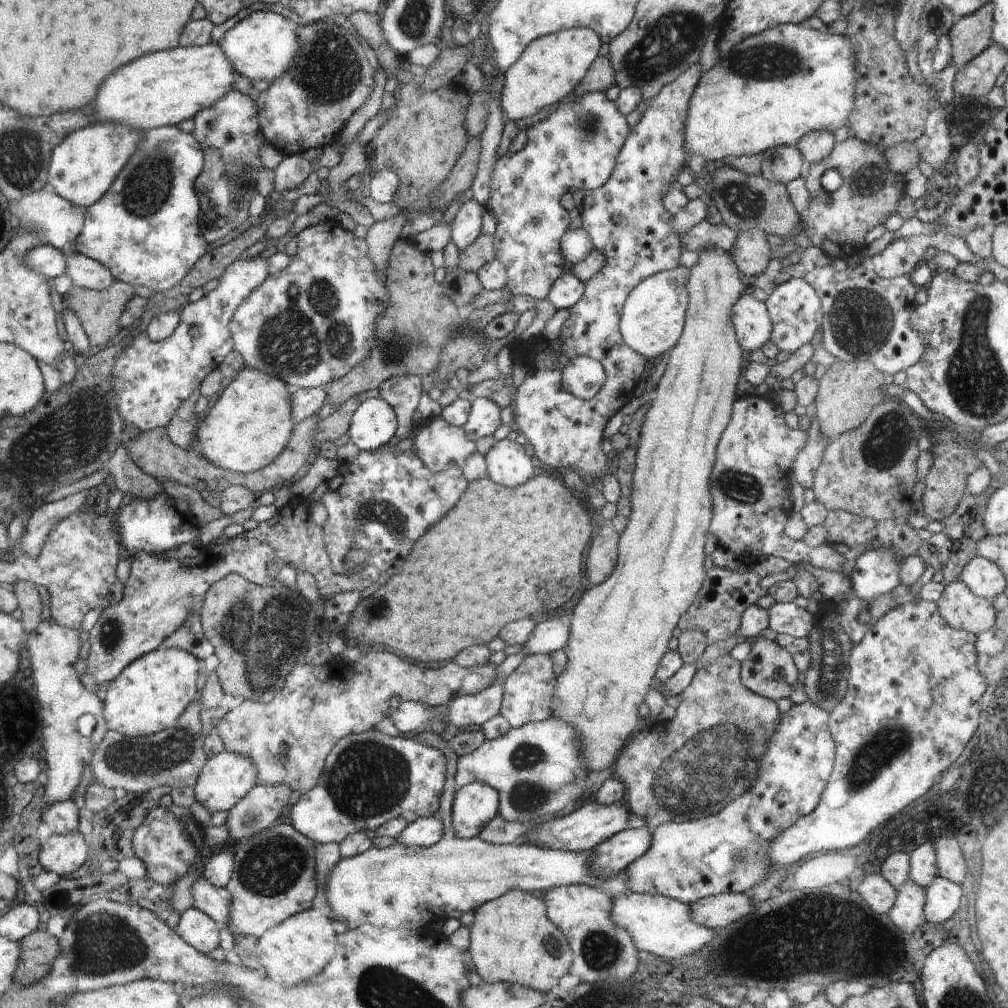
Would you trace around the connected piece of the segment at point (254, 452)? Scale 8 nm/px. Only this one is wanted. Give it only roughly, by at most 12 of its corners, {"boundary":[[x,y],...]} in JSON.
{"boundary":[[246,367],[200,422],[216,467],[260,471],[294,422],[286,383]]}

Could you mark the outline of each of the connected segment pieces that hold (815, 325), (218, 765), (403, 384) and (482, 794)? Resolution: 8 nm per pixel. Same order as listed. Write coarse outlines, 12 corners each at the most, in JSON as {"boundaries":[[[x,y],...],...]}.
{"boundaries":[[[802,278],[765,302],[771,342],[793,354],[822,325],[821,301]],[[222,750],[194,788],[212,812],[230,812],[259,782],[252,756]],[[418,376],[390,378],[382,399],[399,418],[396,440],[414,435],[412,416],[422,396]],[[470,782],[452,801],[452,833],[477,837],[498,814],[498,794]]]}

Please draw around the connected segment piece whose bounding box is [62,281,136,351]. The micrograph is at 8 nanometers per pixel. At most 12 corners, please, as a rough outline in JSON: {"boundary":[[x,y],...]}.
{"boundary":[[118,281],[62,294],[93,351],[106,347],[135,296]]}

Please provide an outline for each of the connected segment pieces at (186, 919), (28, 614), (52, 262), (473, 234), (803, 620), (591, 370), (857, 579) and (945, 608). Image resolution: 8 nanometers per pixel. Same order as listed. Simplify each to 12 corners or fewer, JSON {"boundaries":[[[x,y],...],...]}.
{"boundaries":[[[194,906],[173,927],[205,955],[219,946],[220,927]],[[31,581],[12,586],[22,611],[24,630],[42,622],[38,587]],[[52,246],[22,254],[22,262],[49,280],[64,275],[66,258]],[[468,197],[451,223],[460,251],[480,236],[485,208]],[[794,603],[767,612],[770,630],[809,637],[814,615]],[[586,355],[561,371],[562,388],[582,400],[599,394],[602,363]],[[890,547],[858,555],[850,582],[865,601],[901,582]],[[960,580],[937,605],[953,629],[979,635],[995,625],[992,601]]]}

